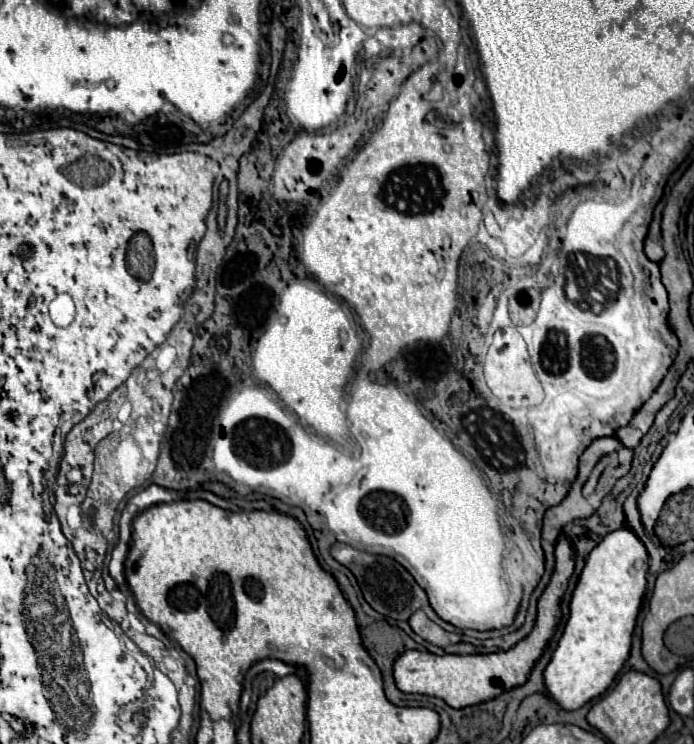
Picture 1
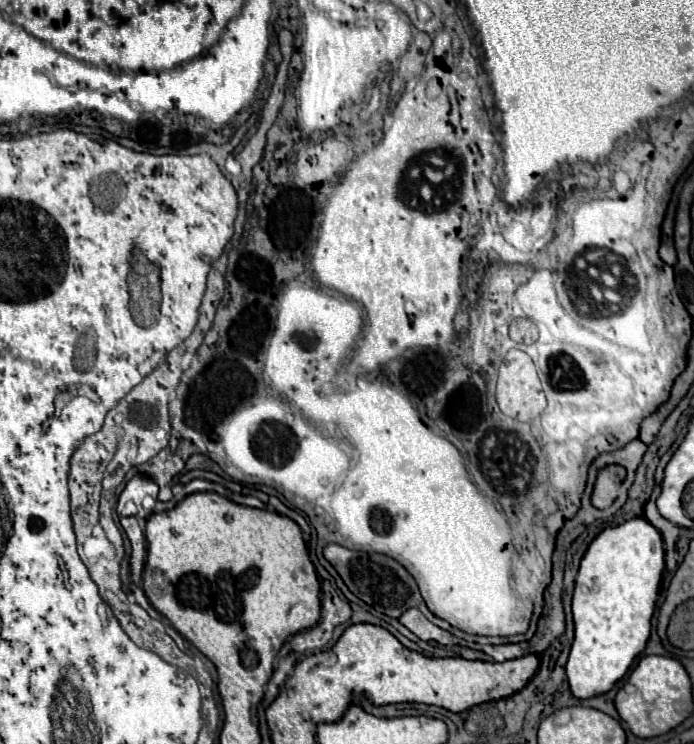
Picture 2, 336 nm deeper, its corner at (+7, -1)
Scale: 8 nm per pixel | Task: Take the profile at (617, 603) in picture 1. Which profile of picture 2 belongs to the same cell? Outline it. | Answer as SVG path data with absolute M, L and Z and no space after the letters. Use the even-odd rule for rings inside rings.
M644 517L608 527L590 543L582 557L572 597L576 635L566 675L574 697L588 699L608 693L644 651L650 639L662 571L664 541L660 531Z

